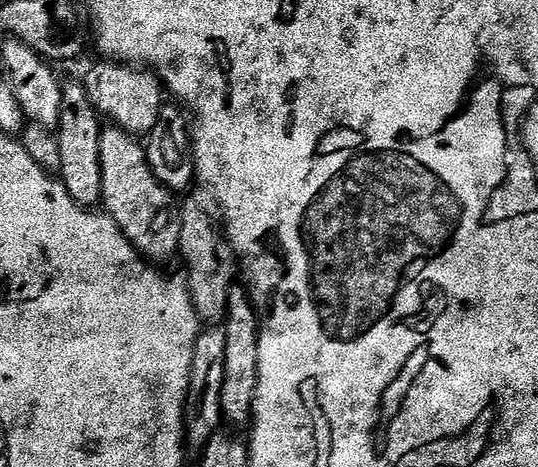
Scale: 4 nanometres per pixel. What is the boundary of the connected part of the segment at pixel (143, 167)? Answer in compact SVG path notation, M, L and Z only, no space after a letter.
M104 127L101 134L101 186L103 199L101 208L111 221L119 227L121 234L138 250L140 256L148 261L167 260L179 251L181 242L181 222L183 214L181 204L178 204L176 193L170 192L153 174L147 161L147 149L136 137L128 135L123 128Z

